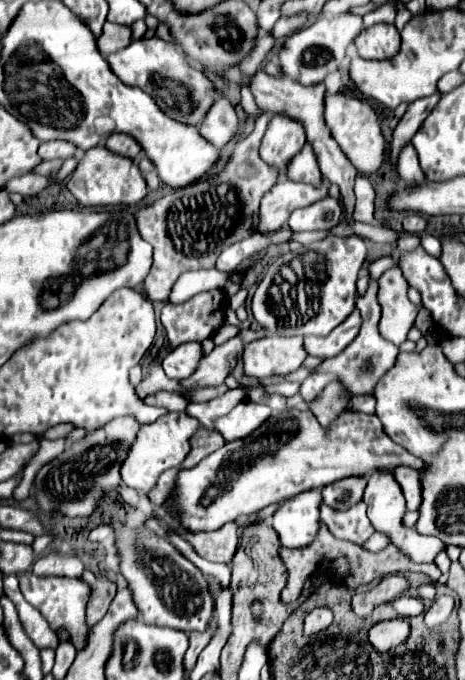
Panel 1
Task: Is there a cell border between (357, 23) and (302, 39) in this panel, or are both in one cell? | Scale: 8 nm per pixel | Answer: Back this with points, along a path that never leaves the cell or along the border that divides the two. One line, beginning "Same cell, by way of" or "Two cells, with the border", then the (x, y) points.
Same cell, by way of (329, 30)

